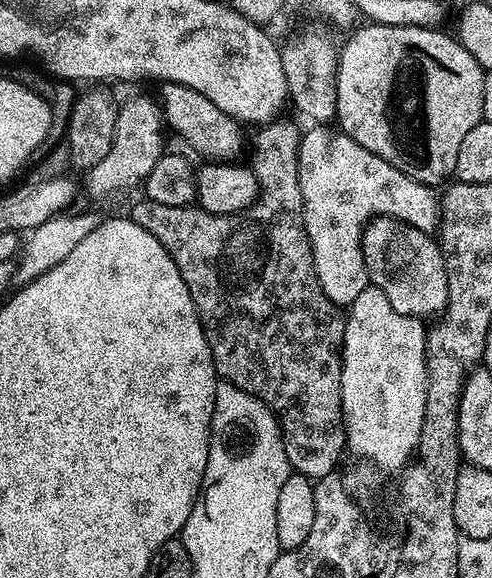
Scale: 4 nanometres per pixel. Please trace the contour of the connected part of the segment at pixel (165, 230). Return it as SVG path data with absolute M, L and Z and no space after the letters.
M277 119L267 122L261 128L264 130L256 137L257 163L276 166L273 169L266 170L264 174L262 172L259 174L258 189L260 194L249 209L244 210L242 213L231 213L230 215L214 215L213 213L205 213L203 211L195 211L196 213L192 213L194 211L184 211L179 214L181 216L180 221L152 221L147 222L146 227L150 231L150 235L154 235L154 239L158 239L158 243L162 243L162 247L166 247L170 259L174 259L174 263L190 291L190 299L194 299L194 307L200 316L200 322L204 328L204 334L216 364L217 374L223 380L234 383L242 391L254 395L263 405L268 406L276 414L280 423L280 433L284 437L284 446L286 447L289 466L297 473L313 479L319 479L330 475L337 468L336 464L339 463L340 456L346 453L344 408L342 407L342 391L340 390L340 376L342 375L340 363L344 348L344 323L346 317L342 312L341 306L331 301L326 295L326 291L322 291L322 287L318 283L318 275L314 271L312 244L308 238L308 232L304 229L304 200L300 190L300 180L298 179L298 171L292 167L296 164L302 133L299 128L296 130L294 122L284 120Z

